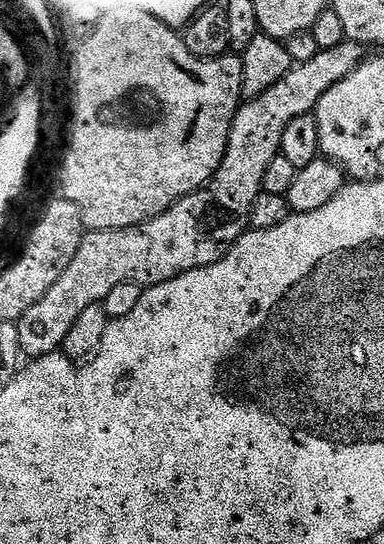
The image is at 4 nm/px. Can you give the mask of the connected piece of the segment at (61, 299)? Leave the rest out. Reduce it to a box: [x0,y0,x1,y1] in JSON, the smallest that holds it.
[17,40,365,360]

